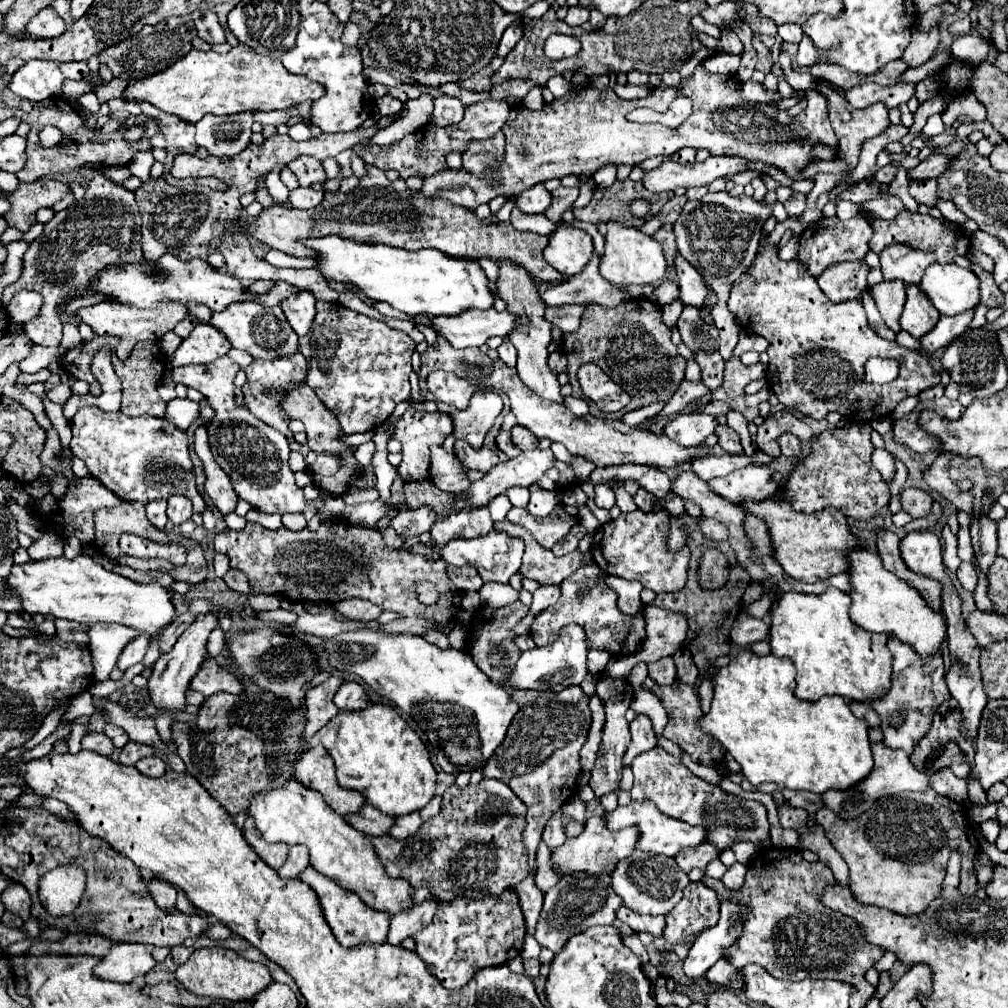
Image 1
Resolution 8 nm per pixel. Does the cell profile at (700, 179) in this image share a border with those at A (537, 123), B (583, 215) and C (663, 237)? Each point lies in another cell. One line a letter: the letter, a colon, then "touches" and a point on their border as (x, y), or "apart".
A: touches (731, 156)
B: touches (645, 188)
C: apart

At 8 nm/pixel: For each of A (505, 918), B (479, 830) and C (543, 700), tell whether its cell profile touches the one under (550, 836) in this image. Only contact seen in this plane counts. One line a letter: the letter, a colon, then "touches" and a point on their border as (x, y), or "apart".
A: apart
B: apart
C: touches (547, 821)

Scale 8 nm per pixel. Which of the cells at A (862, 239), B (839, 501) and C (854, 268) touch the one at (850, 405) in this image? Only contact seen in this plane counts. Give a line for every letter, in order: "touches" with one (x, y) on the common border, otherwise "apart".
A: touches (806, 267)
B: touches (857, 420)
C: touches (829, 297)

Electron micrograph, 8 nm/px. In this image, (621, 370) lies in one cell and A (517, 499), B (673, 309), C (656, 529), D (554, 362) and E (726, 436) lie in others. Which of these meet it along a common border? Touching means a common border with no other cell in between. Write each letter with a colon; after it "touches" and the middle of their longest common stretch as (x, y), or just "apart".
A: apart
B: touches (662, 321)
C: apart
D: touches (566, 358)
E: apart

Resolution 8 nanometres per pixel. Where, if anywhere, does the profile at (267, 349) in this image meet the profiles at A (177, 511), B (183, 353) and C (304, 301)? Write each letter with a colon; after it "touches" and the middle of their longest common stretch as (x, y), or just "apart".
A: apart
B: touches (221, 333)
C: touches (287, 321)

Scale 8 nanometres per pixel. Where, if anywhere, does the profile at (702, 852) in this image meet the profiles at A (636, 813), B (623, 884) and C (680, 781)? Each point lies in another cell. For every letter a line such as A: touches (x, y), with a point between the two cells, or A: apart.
A: touches (690, 846)
B: touches (678, 867)
C: touches (713, 846)

